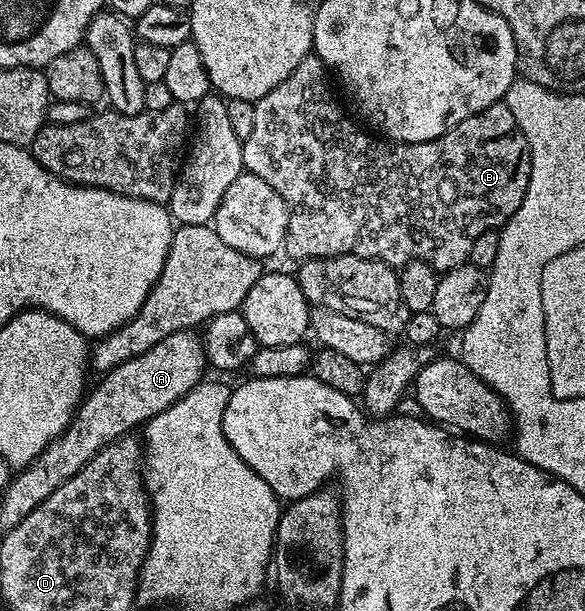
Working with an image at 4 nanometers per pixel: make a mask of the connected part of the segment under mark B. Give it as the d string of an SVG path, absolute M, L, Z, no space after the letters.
M313 52L307 54L304 60L300 60L300 64L296 64L296 68L292 72L292 76L288 76L288 80L284 80L279 86L272 88L272 92L268 92L268 96L264 96L259 102L254 103L256 120L252 123L252 132L242 143L243 167L249 173L260 176L260 180L272 184L272 188L276 188L276 192L280 192L280 196L288 208L285 253L290 253L292 257L298 258L297 260L351 254L361 258L376 258L379 262L384 262L387 266L395 268L407 266L409 262L426 262L432 269L439 272L467 265L472 252L472 243L483 232L501 231L502 227L506 225L506 221L516 212L516 208L520 208L520 204L524 200L524 192L528 188L530 145L524 132L516 124L516 116L512 116L512 108L508 108L505 101L492 104L488 108L484 108L482 114L468 116L468 120L456 124L456 128L444 132L444 136L440 136L436 140L392 142L367 132L353 117L350 119L342 111L342 106L338 103L338 98L334 95L330 82L332 83L332 78L328 73L328 67L319 60L317 54Z

